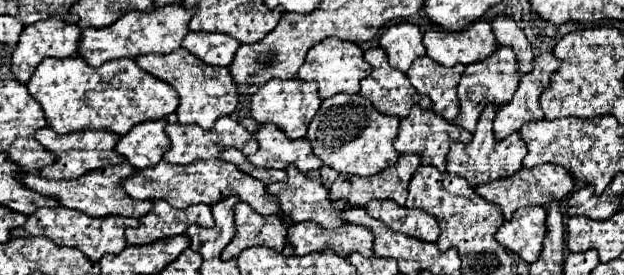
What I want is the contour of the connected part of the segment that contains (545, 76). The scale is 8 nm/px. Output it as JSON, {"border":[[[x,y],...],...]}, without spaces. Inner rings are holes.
{"border":[[[541,54],[539,58],[535,58],[535,68],[529,74],[523,74],[513,100],[497,110],[493,122],[495,138],[503,140],[513,132],[519,132],[523,124],[543,118],[539,96],[549,88],[551,76],[559,70],[559,64],[561,62],[553,54]]]}

